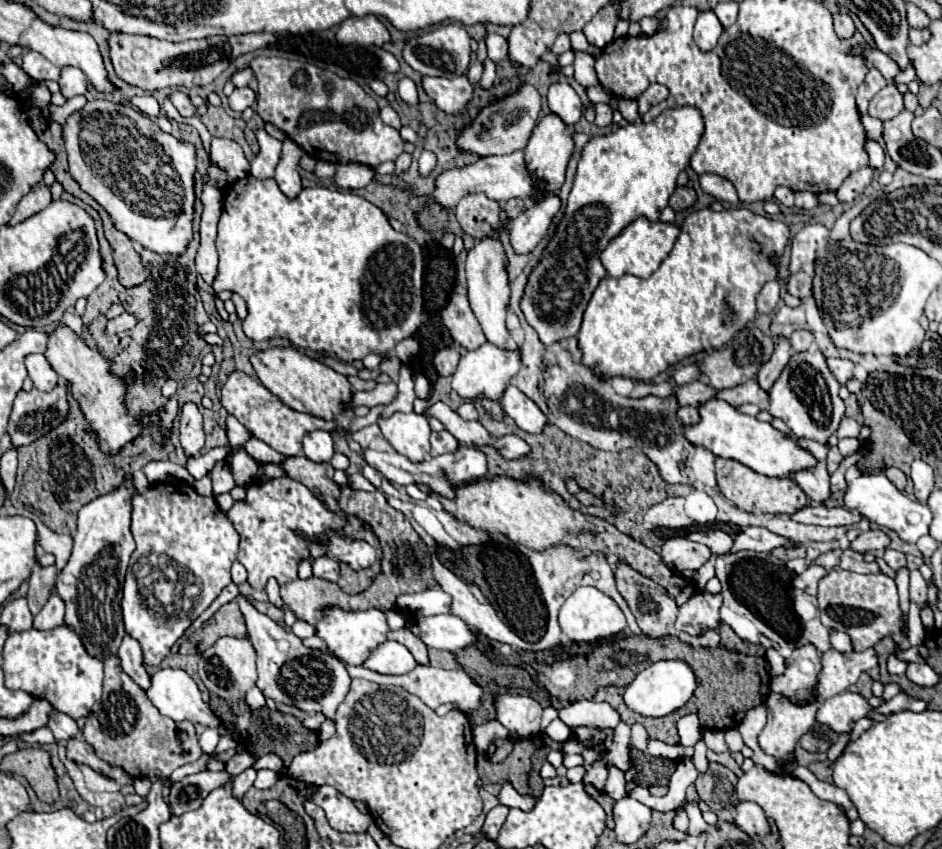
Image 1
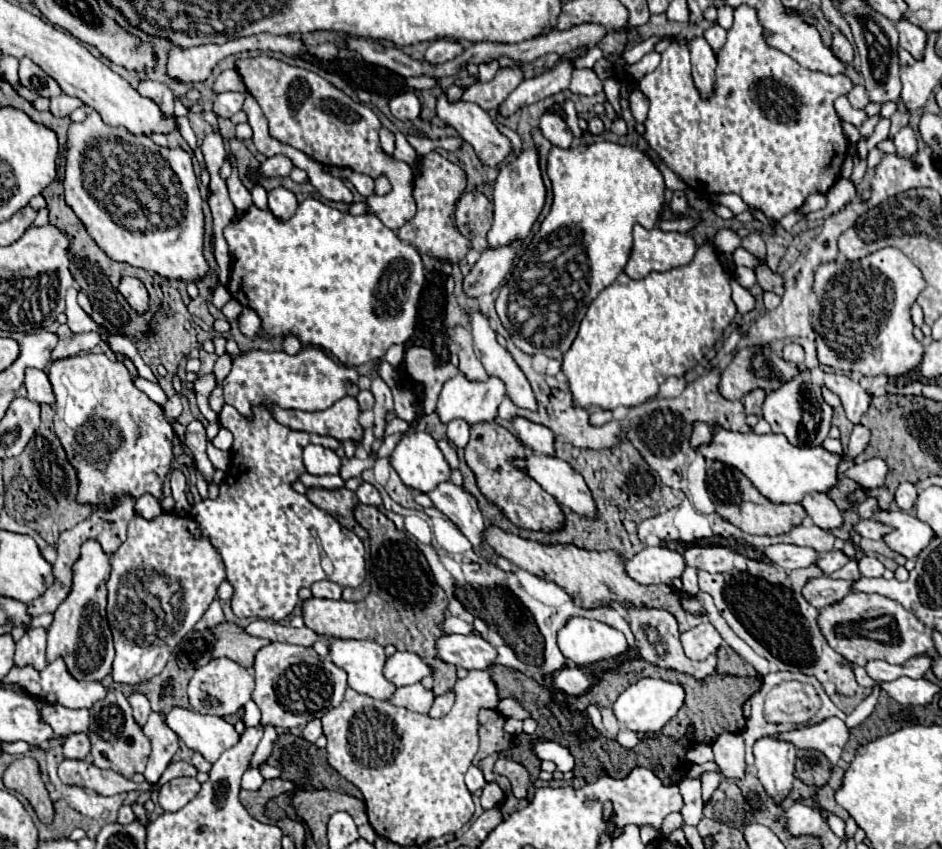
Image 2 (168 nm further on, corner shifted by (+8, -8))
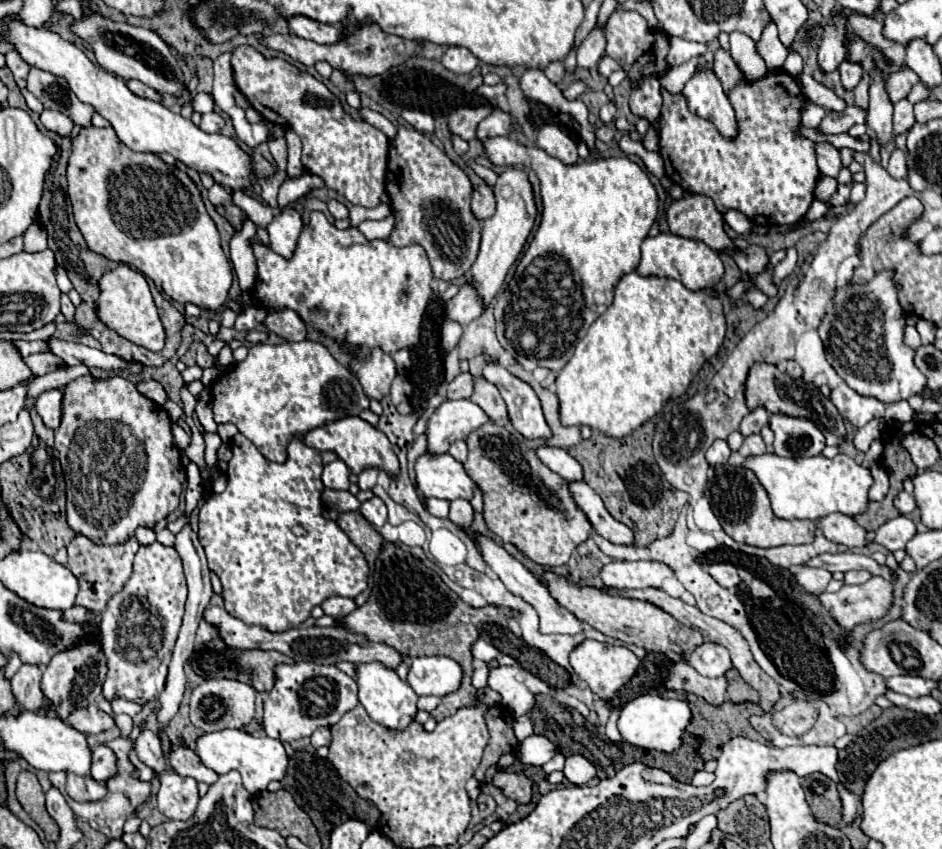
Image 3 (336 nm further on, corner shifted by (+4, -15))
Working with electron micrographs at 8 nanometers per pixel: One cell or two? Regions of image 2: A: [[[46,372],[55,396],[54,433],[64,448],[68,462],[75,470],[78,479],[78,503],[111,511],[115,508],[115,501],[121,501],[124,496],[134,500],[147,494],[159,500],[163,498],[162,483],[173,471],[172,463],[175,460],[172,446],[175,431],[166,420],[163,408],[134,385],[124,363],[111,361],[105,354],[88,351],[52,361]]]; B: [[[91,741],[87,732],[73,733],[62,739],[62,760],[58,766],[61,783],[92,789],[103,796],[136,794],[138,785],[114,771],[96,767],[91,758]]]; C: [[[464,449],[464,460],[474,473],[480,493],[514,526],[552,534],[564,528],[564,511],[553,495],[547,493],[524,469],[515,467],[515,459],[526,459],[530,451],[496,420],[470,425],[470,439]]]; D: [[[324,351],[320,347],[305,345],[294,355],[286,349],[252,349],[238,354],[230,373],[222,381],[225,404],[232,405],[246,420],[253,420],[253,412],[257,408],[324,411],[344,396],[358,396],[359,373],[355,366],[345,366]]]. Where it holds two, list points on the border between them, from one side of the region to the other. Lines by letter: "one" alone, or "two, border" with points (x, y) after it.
A: one
B: two, border (62, 758), (76, 759), (89, 759)
C: one
D: one

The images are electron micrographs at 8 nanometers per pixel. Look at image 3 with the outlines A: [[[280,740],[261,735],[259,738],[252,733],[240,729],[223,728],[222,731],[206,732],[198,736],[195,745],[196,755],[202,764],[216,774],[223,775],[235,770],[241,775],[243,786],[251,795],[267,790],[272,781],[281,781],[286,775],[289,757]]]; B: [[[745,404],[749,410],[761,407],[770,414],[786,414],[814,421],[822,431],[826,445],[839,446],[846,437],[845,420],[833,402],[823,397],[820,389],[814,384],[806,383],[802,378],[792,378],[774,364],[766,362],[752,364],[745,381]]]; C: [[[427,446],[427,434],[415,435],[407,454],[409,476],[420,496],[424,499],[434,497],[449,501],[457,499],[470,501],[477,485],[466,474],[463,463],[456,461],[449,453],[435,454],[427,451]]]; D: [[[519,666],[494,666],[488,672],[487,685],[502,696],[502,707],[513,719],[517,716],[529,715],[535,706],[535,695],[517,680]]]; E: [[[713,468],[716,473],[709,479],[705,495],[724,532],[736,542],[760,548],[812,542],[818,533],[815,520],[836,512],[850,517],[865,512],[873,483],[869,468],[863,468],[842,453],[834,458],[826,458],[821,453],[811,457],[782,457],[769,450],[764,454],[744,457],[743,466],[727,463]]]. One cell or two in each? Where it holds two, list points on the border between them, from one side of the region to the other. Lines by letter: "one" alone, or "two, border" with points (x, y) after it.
A: one
B: one
C: two, border (427, 451), (422, 453), (412, 466), (414, 483)
D: one
E: two, border (742, 466), (755, 476), (776, 515), (784, 519), (814, 521)

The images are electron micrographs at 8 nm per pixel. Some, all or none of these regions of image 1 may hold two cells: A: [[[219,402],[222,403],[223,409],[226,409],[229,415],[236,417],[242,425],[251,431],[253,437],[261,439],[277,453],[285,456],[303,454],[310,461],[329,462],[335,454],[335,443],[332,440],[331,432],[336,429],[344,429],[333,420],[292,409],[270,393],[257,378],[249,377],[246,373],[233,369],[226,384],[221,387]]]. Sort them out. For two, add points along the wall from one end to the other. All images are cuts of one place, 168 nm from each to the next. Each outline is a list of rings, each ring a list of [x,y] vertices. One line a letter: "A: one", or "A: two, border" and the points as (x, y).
A: two, border (330, 432), (317, 428), (309, 430), (302, 438), (303, 453)

